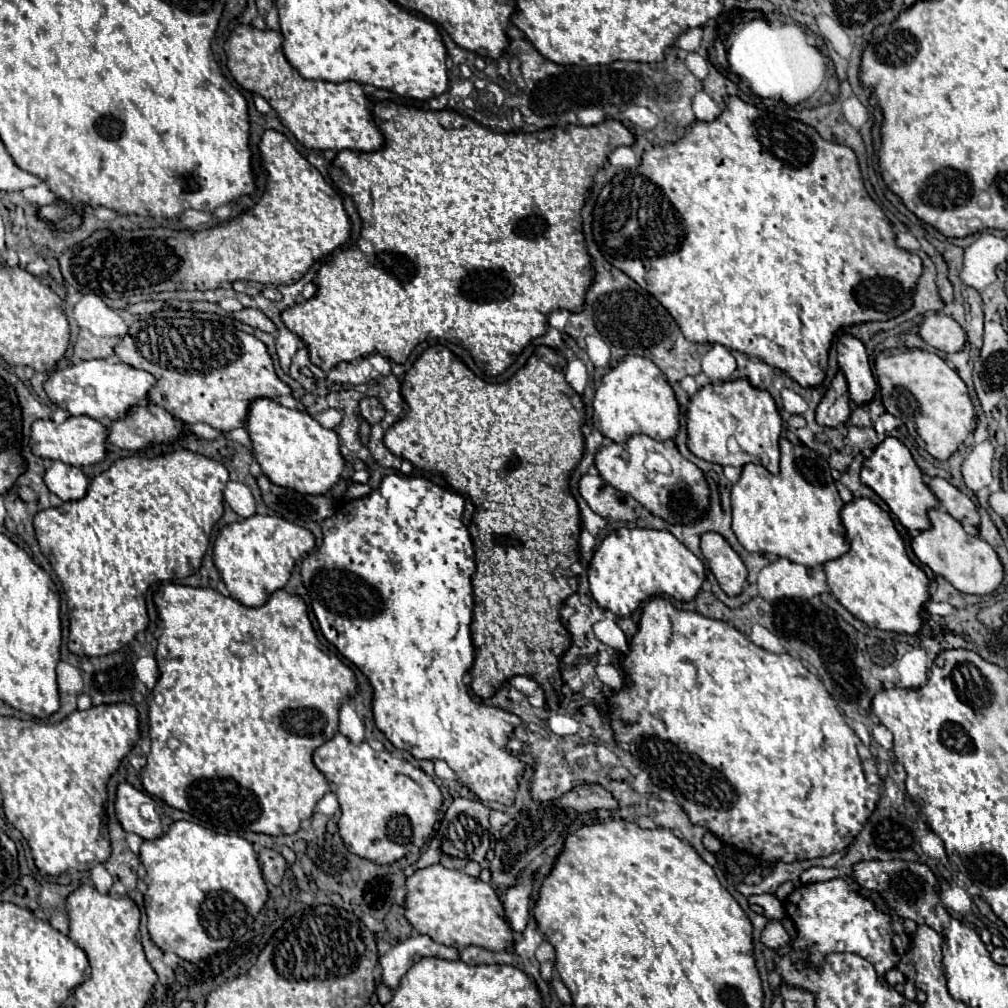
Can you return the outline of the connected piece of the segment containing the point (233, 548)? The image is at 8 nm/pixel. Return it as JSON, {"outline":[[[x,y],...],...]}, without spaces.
{"outline":[[[251,516],[225,526],[215,542],[213,560],[225,586],[237,602],[257,608],[263,606],[275,590],[285,588],[295,562],[315,548],[315,536],[279,516]]]}

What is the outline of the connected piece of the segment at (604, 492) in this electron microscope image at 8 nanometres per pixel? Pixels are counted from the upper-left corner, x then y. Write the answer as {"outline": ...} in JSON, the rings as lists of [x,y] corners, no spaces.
{"outline":[[[585,474],[579,482],[579,492],[591,506],[591,510],[607,520],[635,522],[643,514],[643,506],[629,494],[621,494],[609,486],[601,476]]]}

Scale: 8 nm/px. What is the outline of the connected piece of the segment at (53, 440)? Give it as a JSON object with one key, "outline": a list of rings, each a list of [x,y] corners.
{"outline":[[[73,416],[63,424],[55,424],[53,420],[37,420],[31,428],[31,450],[41,458],[61,460],[71,466],[91,466],[105,460],[107,434],[107,426],[89,416]]]}

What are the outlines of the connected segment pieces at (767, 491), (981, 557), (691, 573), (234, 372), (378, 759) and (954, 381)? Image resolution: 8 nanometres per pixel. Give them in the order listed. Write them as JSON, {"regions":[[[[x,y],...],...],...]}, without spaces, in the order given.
{"regions":[[[[781,438],[781,472],[773,476],[763,466],[747,464],[743,466],[739,482],[731,492],[733,506],[733,532],[745,550],[765,554],[765,556],[781,556],[791,562],[797,562],[805,568],[823,566],[829,560],[837,560],[849,552],[847,532],[841,524],[841,508],[843,500],[839,498],[837,484],[831,478],[831,466],[823,456],[809,450],[807,446],[797,446],[785,438]]],[[[943,508],[931,510],[929,518],[931,518],[931,528],[919,532],[911,542],[915,556],[923,564],[927,564],[935,574],[947,578],[963,594],[985,596],[997,590],[1005,576],[997,552],[983,538],[967,534],[963,526],[953,516],[949,516]]],[[[619,528],[595,550],[589,566],[589,586],[593,600],[619,618],[629,618],[641,602],[655,596],[693,600],[705,580],[703,562],[685,548],[671,532],[647,528]]],[[[141,318],[129,326],[129,332],[123,336],[119,346],[115,346],[115,354],[129,366],[151,372],[157,378],[155,388],[149,392],[149,402],[163,406],[173,416],[181,418],[187,424],[205,422],[221,432],[229,432],[233,428],[243,428],[249,406],[257,398],[277,398],[289,396],[291,388],[277,376],[273,368],[273,360],[267,352],[267,346],[247,334],[239,332],[233,324],[211,322],[211,320],[191,320],[191,318]]],[[[335,734],[313,754],[315,766],[335,786],[341,804],[339,834],[349,852],[375,864],[393,864],[413,846],[423,848],[433,834],[441,810],[441,790],[420,768],[401,759],[401,752],[375,752],[367,742],[355,746],[343,734]]],[[[885,350],[877,356],[875,370],[885,410],[901,418],[911,436],[921,436],[925,450],[933,458],[947,460],[977,428],[977,416],[965,382],[937,354],[923,350],[895,354],[893,350]]]]}

